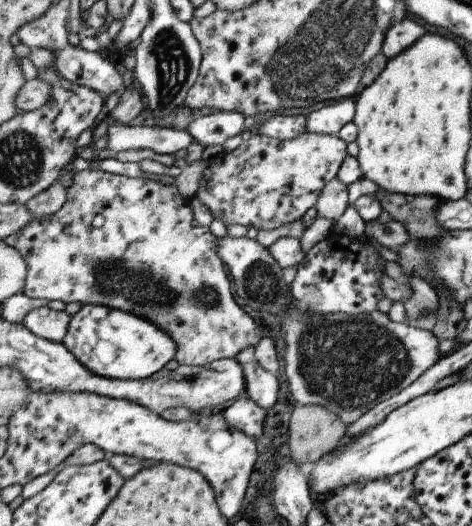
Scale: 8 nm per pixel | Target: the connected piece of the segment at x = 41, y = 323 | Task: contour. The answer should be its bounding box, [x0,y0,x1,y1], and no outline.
[25,307,72,343]

